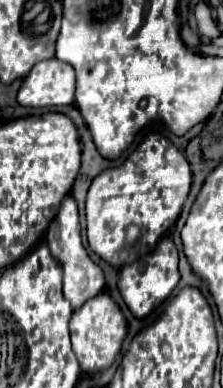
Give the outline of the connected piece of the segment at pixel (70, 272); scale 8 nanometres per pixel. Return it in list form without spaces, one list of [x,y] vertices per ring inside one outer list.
[[[73,196],[65,198],[65,202],[59,208],[57,218],[51,222],[51,226],[47,230],[47,246],[49,246],[51,254],[53,254],[53,258],[63,268],[63,296],[71,302],[73,310],[79,310],[89,298],[95,298],[97,294],[101,294],[105,290],[103,270],[97,264],[93,264],[87,250],[83,248],[77,202],[73,200]]]

